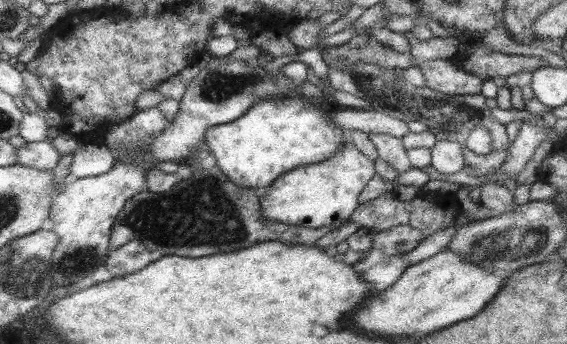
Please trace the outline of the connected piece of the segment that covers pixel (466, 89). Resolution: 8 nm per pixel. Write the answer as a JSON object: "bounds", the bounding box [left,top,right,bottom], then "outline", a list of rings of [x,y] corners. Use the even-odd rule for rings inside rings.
{"bounds":[418,57,487,96],"outline":[[[457,57],[454,61],[436,59],[418,64],[420,73],[424,79],[424,85],[432,89],[432,91],[436,90],[450,95],[468,96],[479,93],[487,79],[480,79],[477,75],[472,75],[464,69],[458,68],[457,61],[460,61],[460,58]]]}

